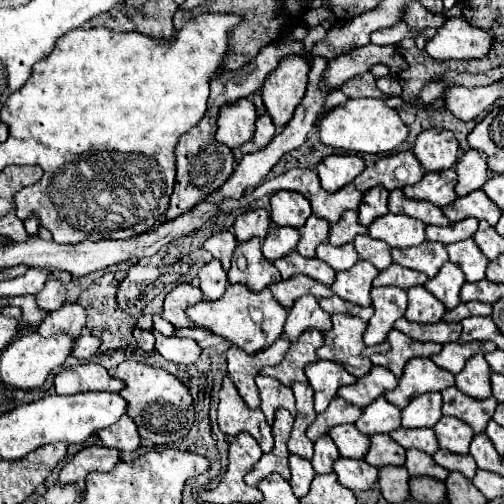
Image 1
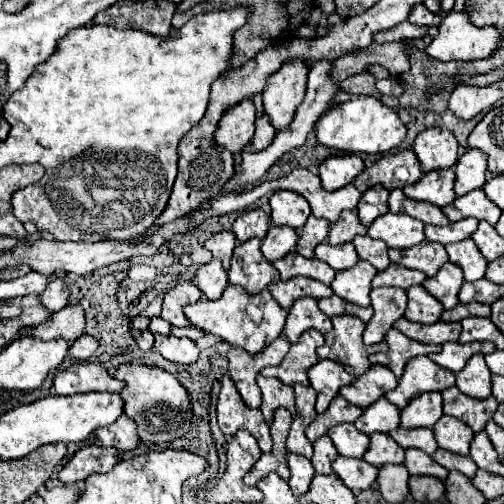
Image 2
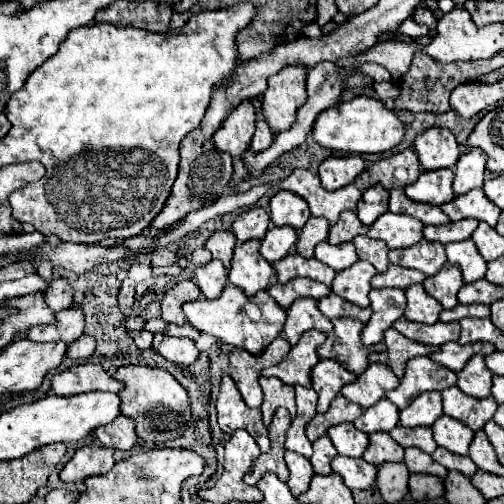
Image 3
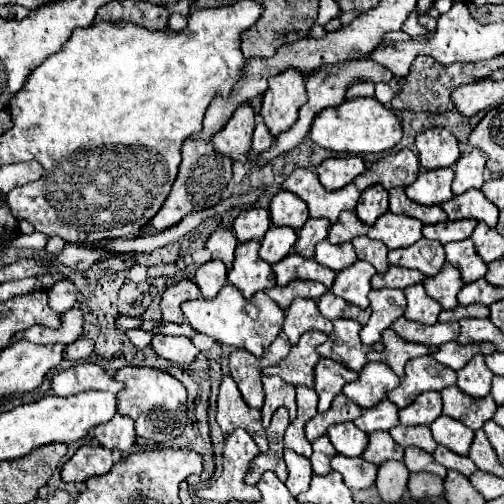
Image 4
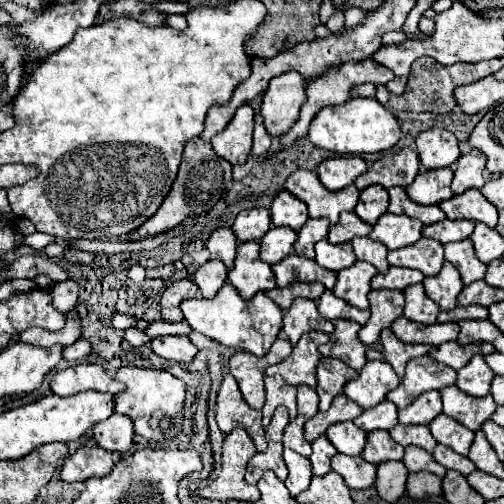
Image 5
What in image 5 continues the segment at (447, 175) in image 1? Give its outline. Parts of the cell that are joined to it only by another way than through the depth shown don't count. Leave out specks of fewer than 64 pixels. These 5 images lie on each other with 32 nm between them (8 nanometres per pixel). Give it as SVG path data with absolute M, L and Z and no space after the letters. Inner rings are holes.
M440 168L440 170L424 170L416 176L416 180L406 188L406 194L410 200L420 204L438 204L442 200L452 198L450 182L452 182L452 170Z

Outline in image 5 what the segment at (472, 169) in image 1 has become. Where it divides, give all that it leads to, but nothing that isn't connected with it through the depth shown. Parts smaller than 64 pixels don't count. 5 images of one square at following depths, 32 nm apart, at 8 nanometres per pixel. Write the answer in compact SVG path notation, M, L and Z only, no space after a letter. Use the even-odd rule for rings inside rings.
M472 150L468 154L462 154L458 162L454 164L454 180L452 180L452 192L462 194L470 188L482 188L484 186L484 166L486 156L480 150Z

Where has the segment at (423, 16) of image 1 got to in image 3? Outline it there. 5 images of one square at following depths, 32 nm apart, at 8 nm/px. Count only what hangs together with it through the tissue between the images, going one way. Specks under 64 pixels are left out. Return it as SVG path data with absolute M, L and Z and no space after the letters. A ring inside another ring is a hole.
M418 6L414 10L412 20L416 20L418 24L426 24L426 26L436 26L436 22L438 22L438 18L428 8L424 8L424 6Z

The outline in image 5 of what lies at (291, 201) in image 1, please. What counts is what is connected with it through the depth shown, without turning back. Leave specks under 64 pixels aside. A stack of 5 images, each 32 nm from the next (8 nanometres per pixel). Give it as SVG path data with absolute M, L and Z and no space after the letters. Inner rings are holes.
M282 190L282 192L278 192L278 196L272 202L270 218L272 218L274 226L288 226L298 232L304 226L304 222L308 220L308 210L300 198L290 194L288 190Z

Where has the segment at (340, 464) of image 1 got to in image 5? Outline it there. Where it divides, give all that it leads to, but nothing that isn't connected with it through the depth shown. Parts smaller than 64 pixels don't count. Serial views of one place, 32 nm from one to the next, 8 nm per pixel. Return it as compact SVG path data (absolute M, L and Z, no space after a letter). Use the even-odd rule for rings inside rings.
M336 454L332 458L332 470L344 478L348 488L360 490L360 488L370 488L374 484L378 468L370 462L366 462L362 456Z

